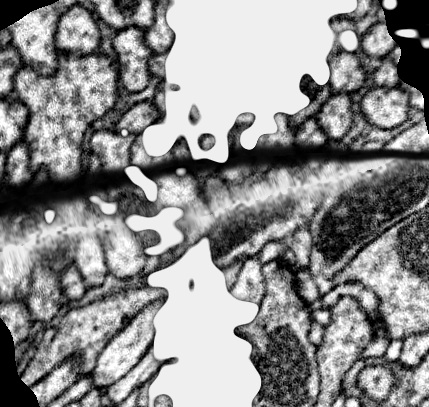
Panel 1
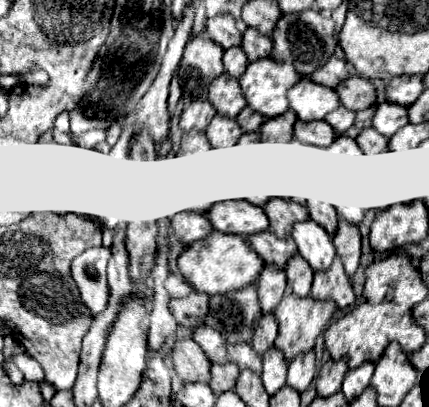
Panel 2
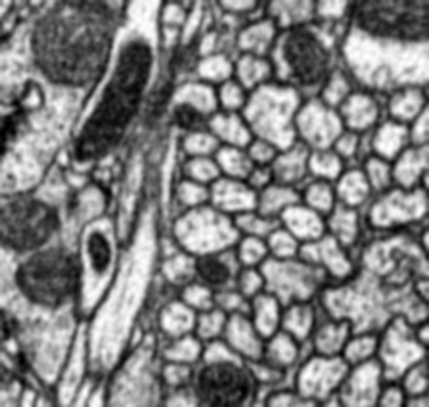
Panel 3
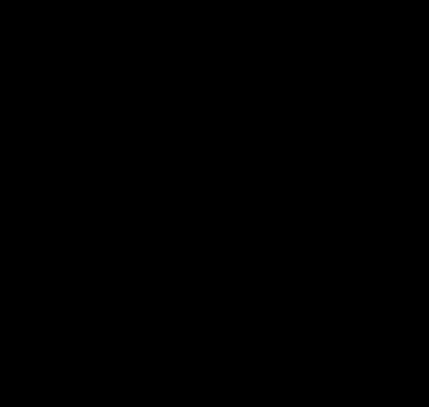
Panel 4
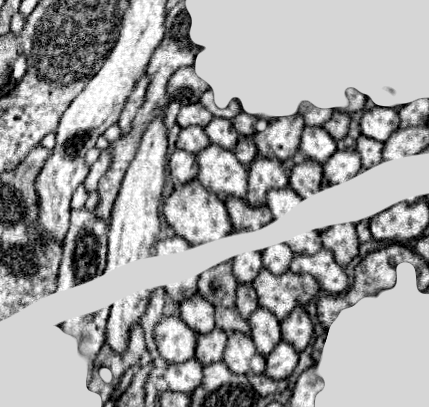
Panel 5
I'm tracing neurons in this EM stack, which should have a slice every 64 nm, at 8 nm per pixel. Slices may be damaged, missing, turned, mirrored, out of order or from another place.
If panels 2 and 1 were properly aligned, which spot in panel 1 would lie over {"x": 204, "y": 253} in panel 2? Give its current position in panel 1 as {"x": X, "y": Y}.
{"x": 193, "y": 203}

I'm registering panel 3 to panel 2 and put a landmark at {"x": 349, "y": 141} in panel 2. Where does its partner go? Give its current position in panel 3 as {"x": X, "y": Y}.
{"x": 357, "y": 172}

